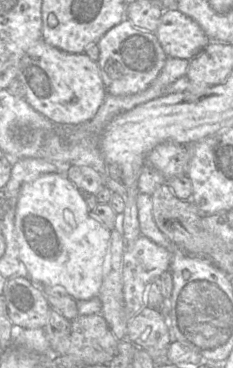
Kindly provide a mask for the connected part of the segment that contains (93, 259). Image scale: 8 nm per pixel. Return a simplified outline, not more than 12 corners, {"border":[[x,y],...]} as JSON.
{"border":[[60,173],[23,185],[19,257],[38,288],[99,295],[111,230]]}

